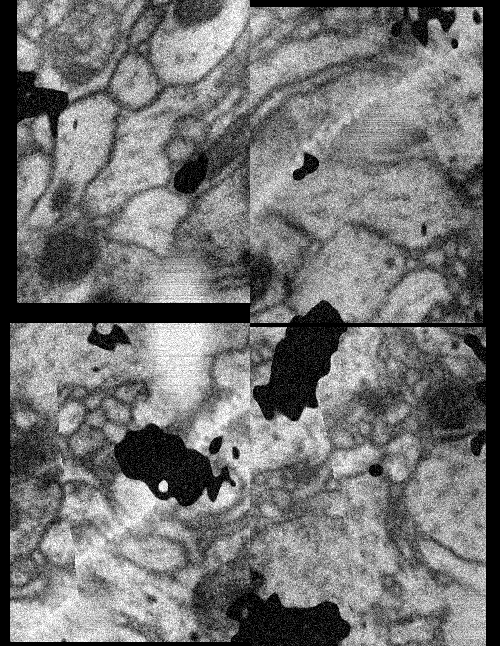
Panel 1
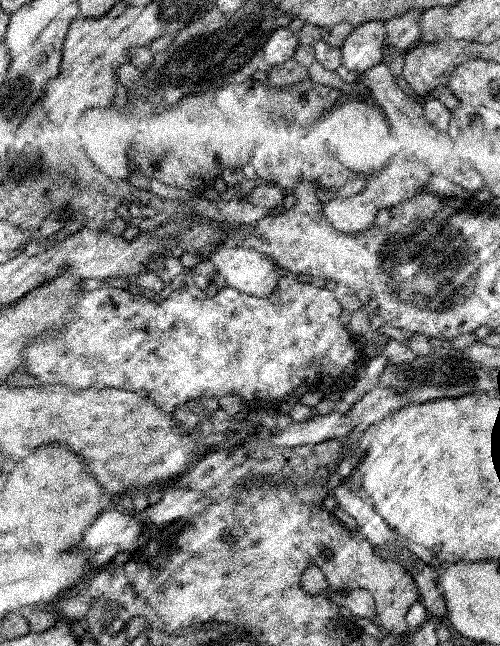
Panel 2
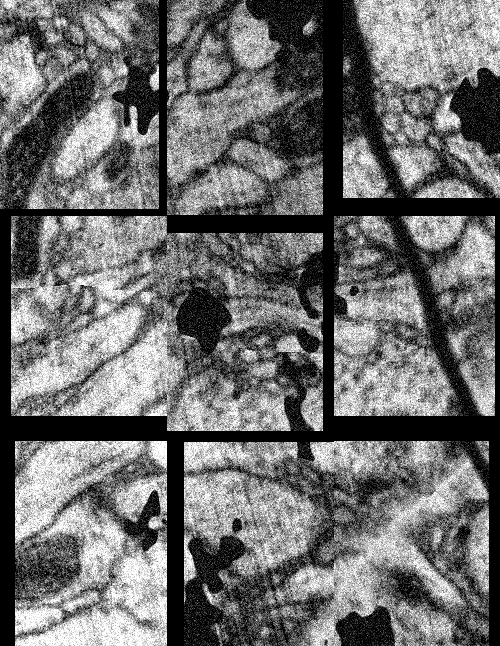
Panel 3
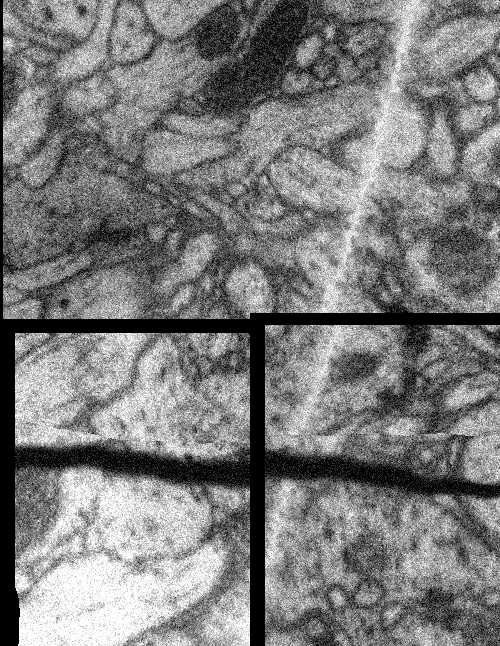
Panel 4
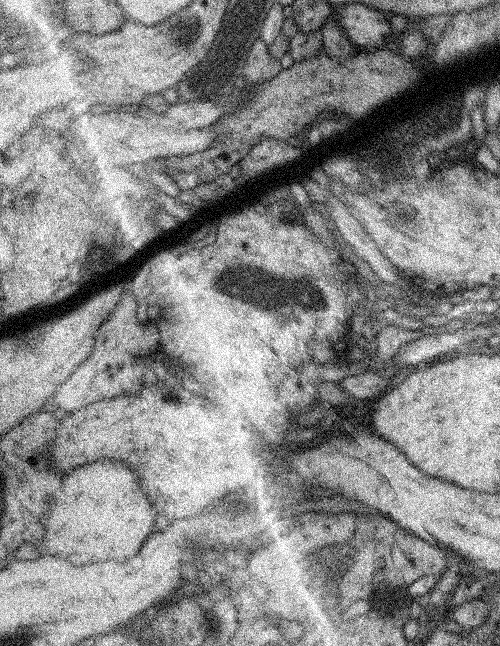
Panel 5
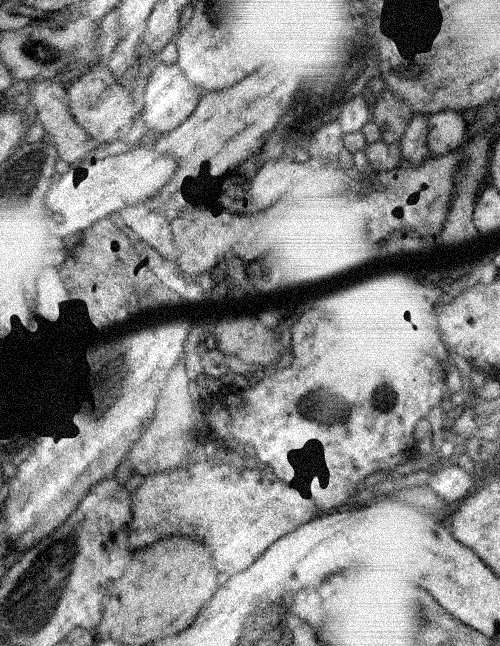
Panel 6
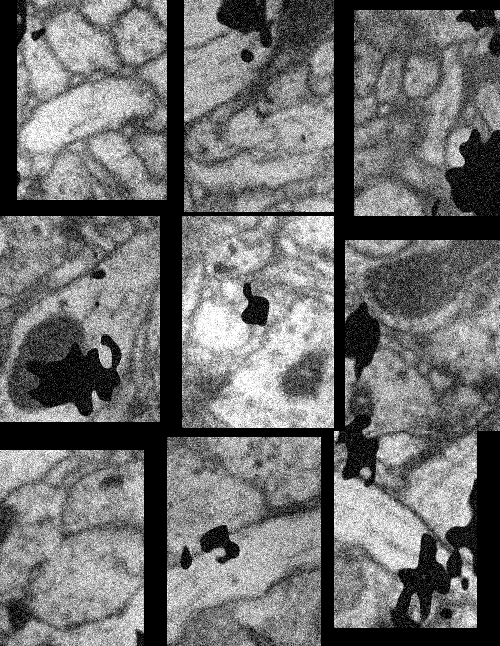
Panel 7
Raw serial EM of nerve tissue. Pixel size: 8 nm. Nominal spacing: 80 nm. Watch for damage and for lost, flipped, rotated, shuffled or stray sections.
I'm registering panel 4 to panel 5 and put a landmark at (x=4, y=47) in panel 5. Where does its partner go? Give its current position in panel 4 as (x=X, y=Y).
(x=49, y=58)

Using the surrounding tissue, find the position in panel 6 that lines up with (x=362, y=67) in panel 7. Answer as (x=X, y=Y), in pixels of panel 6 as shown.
(x=394, y=111)

